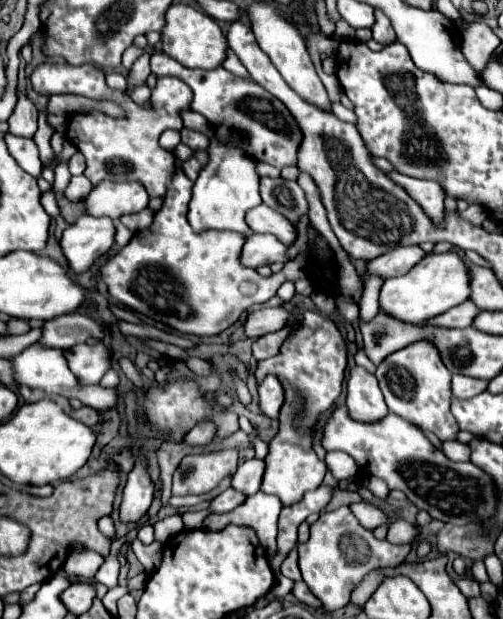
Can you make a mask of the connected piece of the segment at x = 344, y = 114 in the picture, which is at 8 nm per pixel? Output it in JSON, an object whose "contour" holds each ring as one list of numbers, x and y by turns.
{"contour":[[335,102,331,105,331,111,336,115,340,120,345,122,351,122,356,124,357,117,355,113,344,107,340,102]]}

